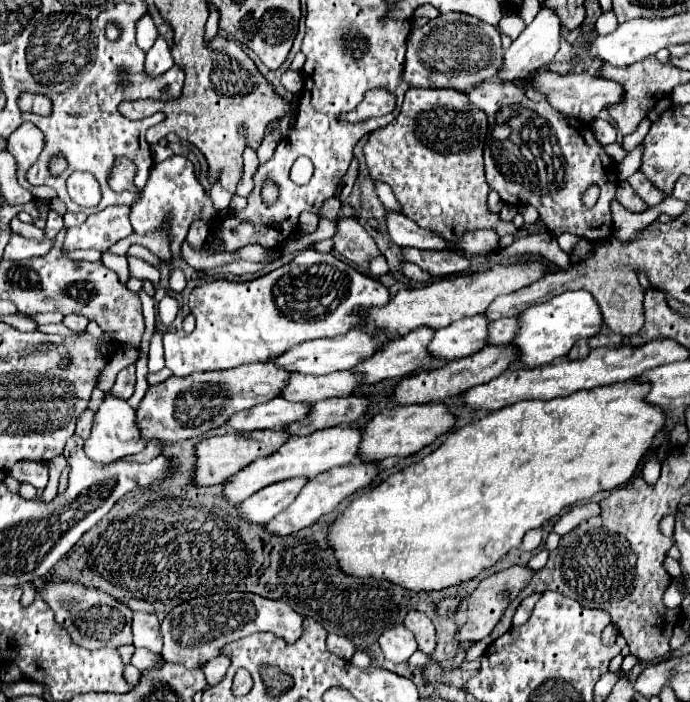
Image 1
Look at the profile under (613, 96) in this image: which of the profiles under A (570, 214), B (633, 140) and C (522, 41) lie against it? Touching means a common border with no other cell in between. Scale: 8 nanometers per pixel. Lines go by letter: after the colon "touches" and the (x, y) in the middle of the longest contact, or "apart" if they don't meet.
A: touches (562, 113)
B: apart
C: touches (535, 72)

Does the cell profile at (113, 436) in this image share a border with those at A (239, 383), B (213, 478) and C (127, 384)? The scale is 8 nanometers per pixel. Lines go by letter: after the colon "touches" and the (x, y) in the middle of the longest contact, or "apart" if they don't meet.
A: touches (138, 428)
B: apart
C: touches (117, 396)

